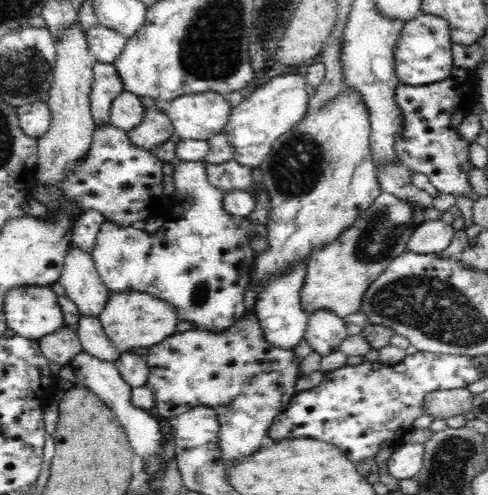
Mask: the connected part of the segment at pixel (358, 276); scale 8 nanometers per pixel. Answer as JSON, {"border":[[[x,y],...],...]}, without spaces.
{"border":[[[381,192],[344,232],[309,254],[300,298],[302,309],[308,314],[326,309],[341,319],[358,313],[370,284],[396,256],[407,250],[412,232],[424,221],[424,210],[420,207],[406,203],[396,195]]]}

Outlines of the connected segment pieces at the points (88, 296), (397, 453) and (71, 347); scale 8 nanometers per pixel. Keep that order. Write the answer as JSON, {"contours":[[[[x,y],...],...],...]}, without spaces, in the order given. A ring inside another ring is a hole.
{"contours":[[[[70,244],[59,277],[57,282],[74,301],[79,313],[98,317],[111,291],[103,284],[92,255]]],[[[401,443],[387,459],[390,474],[395,479],[413,479],[421,471],[425,448],[422,443]]],[[[66,324],[51,335],[42,337],[39,340],[39,347],[48,360],[52,360],[62,367],[68,366],[71,360],[83,350],[77,332]]]]}

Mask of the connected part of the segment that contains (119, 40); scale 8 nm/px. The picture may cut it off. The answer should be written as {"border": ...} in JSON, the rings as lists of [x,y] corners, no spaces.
{"border":[[[96,26],[88,30],[87,42],[89,52],[96,57],[97,62],[114,63],[122,54],[128,38],[104,26]]]}

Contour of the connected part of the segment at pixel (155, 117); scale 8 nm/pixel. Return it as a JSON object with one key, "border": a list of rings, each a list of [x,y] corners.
{"border":[[[155,107],[145,108],[142,122],[127,132],[131,144],[143,150],[158,148],[160,144],[166,144],[173,135],[173,124],[170,117],[164,111]]]}

